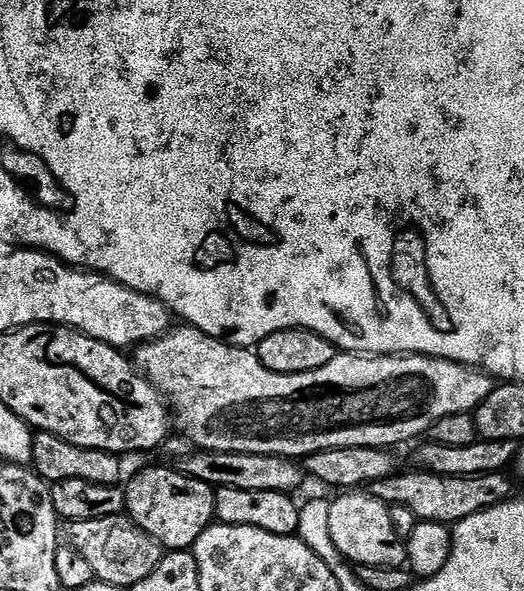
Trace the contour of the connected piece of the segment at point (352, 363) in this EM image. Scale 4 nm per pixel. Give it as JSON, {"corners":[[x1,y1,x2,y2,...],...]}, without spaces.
{"corners":[[181,325,181,330,169,329,161,338,153,342,142,342,134,350,134,365,160,394,164,395,171,417,181,435,192,443,197,451,213,450,214,452,238,452,239,454,275,454,293,460,303,460,314,452,322,452,330,448,358,448,359,446,379,446,381,448,396,448,399,442,408,442,419,434,427,435,442,416,455,414,472,414,490,396,494,389,494,379,491,374,476,369,475,366,464,366,461,362,451,362,445,358,425,358,422,354,407,356,365,356,351,352,340,352,330,364,323,368,314,368,314,372,301,374,279,374,270,372,270,368,263,366,251,349,238,346,229,346,218,338,211,338,196,326]]}

